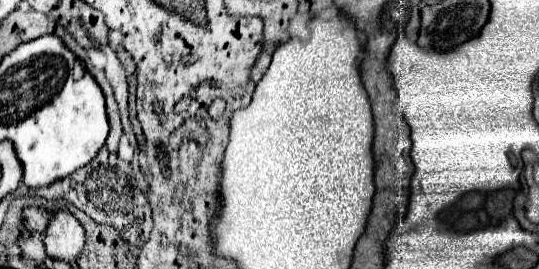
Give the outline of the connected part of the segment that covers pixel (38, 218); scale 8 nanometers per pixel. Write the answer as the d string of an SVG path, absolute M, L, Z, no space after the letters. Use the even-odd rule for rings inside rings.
M28 207L22 211L22 219L24 219L24 227L28 231L40 231L48 227L48 221L50 221L50 213L46 209L40 209L40 207Z

